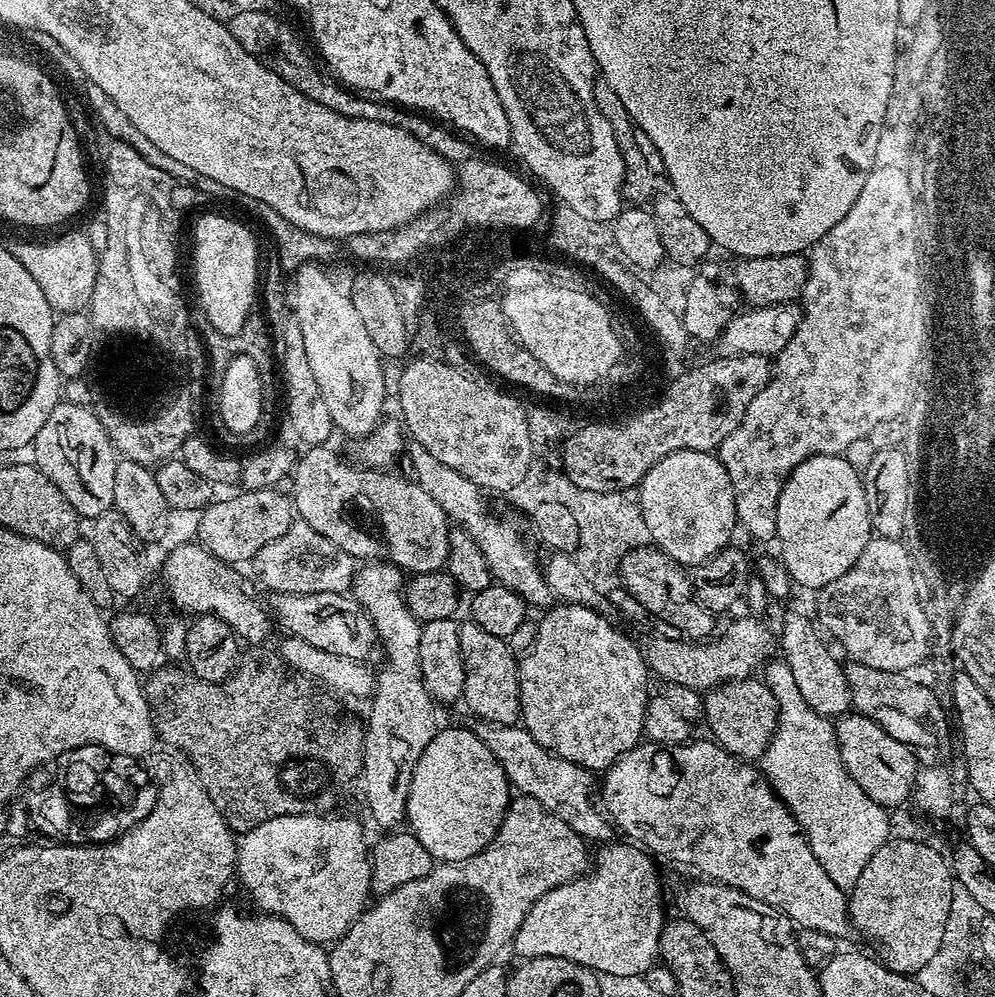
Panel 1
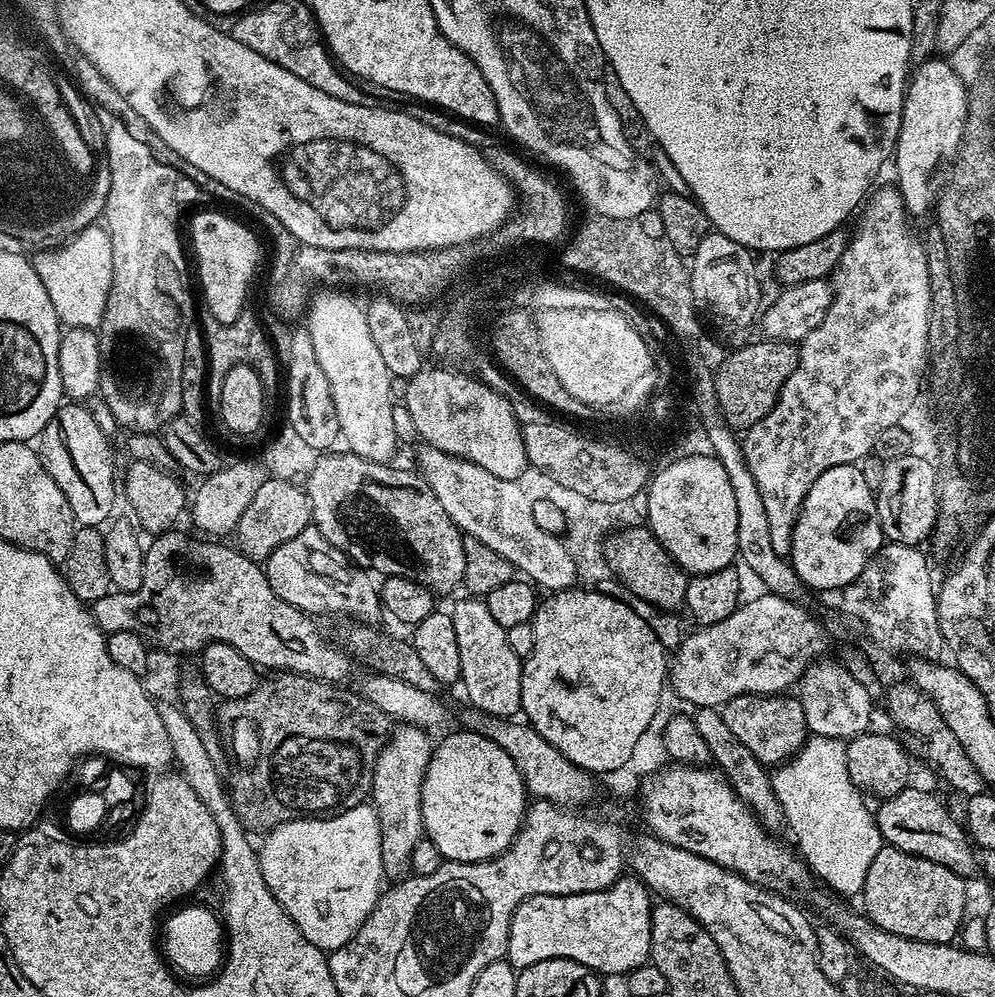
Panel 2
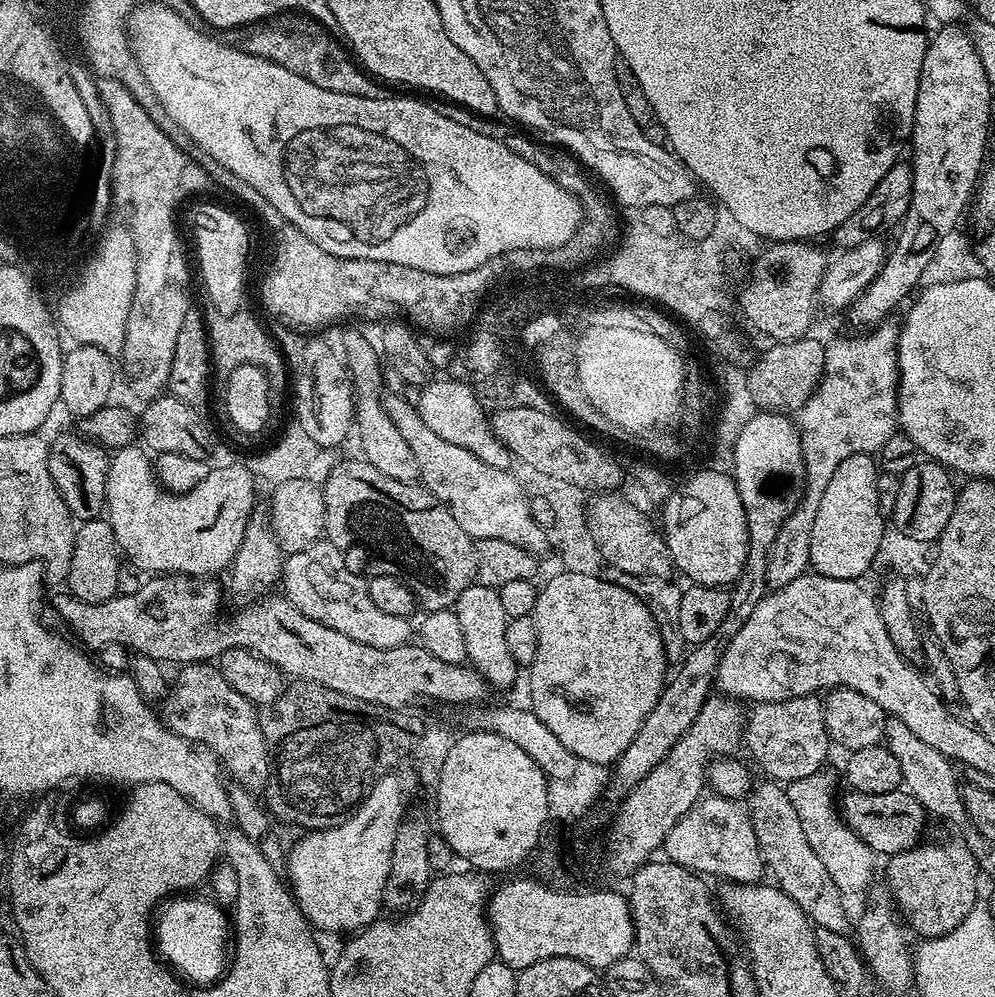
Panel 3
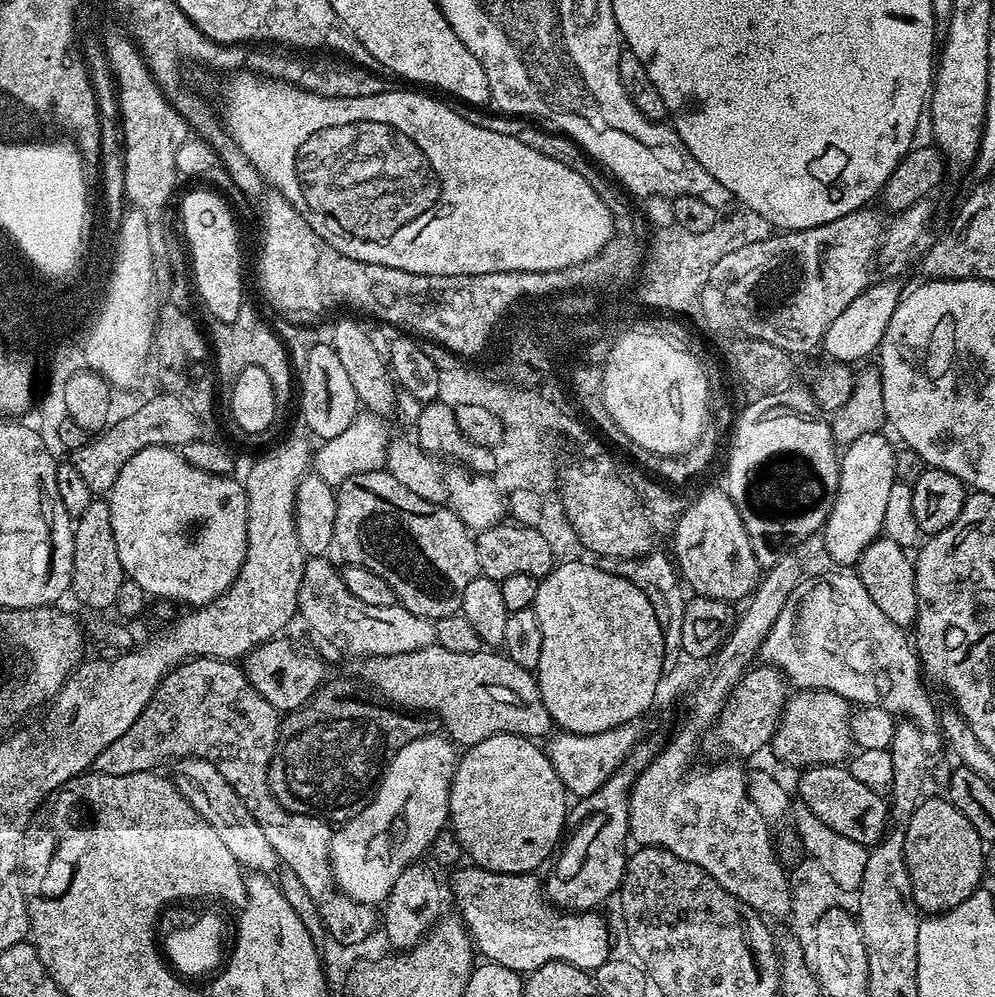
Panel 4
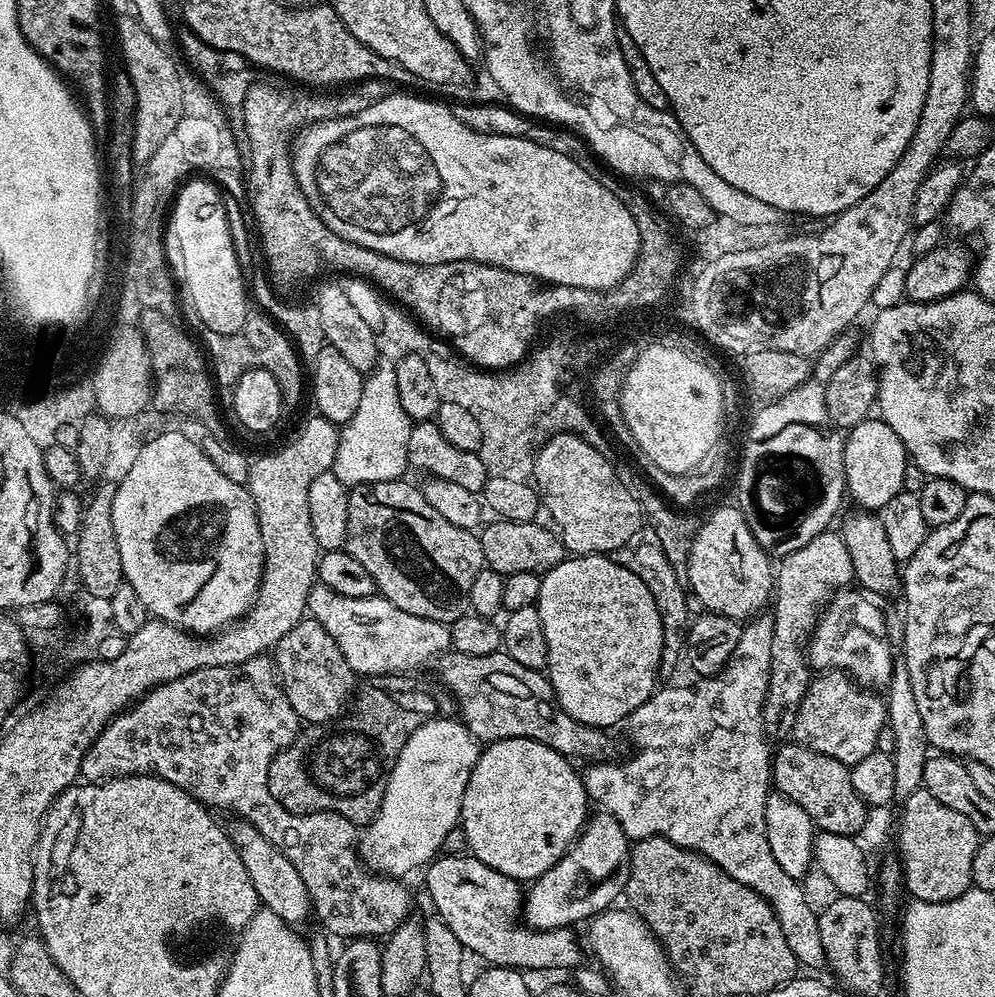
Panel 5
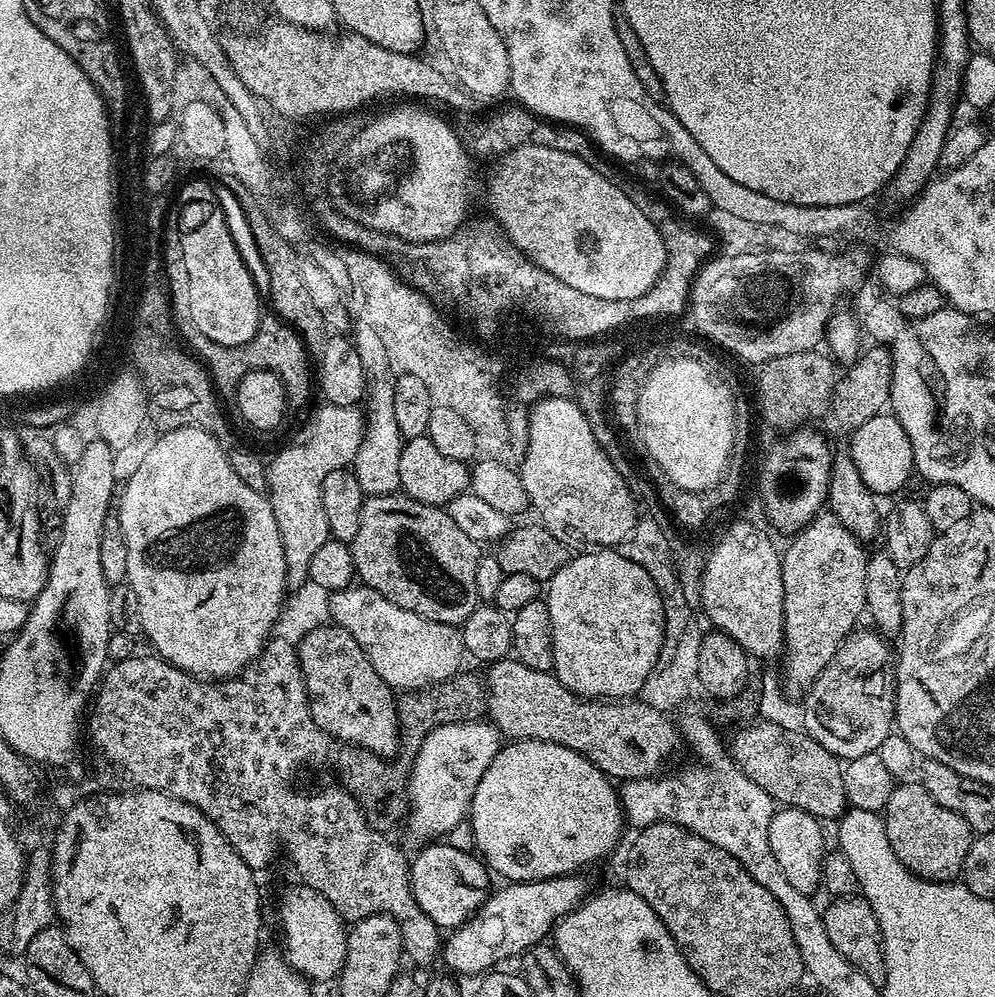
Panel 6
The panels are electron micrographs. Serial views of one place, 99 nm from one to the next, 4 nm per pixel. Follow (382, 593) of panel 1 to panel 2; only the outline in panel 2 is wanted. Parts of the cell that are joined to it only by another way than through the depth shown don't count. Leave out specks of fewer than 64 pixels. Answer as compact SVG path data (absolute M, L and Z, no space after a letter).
M396 730L388 738L374 766L374 782L370 803L376 809L380 833L382 834L382 870L388 882L399 882L412 872L412 855L420 840L425 839L424 823L422 822L422 782L426 778L426 766L430 766L433 737L419 730Z

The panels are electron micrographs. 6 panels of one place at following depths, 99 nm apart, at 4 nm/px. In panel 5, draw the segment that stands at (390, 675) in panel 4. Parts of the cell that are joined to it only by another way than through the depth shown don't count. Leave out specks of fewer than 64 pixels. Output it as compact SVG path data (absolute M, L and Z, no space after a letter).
M449 650L439 657L439 664L440 676L448 683L448 688L460 707L459 719L467 726L474 739L491 742L506 738L530 738L550 746L550 750L558 750L563 756L575 758L577 761L584 760L583 762L608 762L615 757L612 755L616 752L616 744L608 737L611 735L605 729L580 724L574 718L570 718L570 714L566 714L566 710L562 710L562 706L556 701L552 683L543 671L521 666L503 650L481 656Z

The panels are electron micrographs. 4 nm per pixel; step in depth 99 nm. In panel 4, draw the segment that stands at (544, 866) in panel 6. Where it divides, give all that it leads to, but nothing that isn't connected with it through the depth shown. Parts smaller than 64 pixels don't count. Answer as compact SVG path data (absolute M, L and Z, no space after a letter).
M503 732L478 742L457 759L450 786L448 818L451 832L456 835L473 865L489 872L532 874L537 871L535 868L542 867L544 863L547 865L557 851L565 835L564 819L567 821L570 816L570 796L564 791L564 783L558 778L554 766L550 766L547 751L536 744L539 743L535 739Z

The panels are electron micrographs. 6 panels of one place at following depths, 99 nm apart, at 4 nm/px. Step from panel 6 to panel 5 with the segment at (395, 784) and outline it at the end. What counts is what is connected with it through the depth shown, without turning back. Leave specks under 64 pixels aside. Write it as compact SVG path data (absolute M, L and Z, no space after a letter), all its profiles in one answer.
M411 675L369 676L359 685L354 696L356 712L349 711L331 726L312 726L301 731L293 744L283 748L268 767L270 794L286 810L304 816L307 812L337 812L352 824L366 826L378 814L386 794L388 775L410 734L437 715L440 704L428 688L423 688Z

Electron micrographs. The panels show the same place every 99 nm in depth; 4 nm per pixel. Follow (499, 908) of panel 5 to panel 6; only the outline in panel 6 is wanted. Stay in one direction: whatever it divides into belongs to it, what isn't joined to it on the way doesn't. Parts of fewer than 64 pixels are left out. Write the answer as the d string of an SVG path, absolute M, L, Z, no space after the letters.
M428 842L410 860L412 889L418 906L442 930L455 930L475 916L490 895L489 869L479 855L454 850L447 842Z

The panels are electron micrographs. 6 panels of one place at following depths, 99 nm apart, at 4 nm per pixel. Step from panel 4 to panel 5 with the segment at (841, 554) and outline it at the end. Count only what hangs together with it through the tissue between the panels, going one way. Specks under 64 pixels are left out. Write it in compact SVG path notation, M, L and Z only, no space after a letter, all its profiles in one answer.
M869 418L853 428L847 429L844 437L844 483L849 497L857 500L859 507L864 510L881 510L887 506L895 495L903 492L903 476L910 463L908 451L902 446L902 438L886 426L886 422L879 418Z

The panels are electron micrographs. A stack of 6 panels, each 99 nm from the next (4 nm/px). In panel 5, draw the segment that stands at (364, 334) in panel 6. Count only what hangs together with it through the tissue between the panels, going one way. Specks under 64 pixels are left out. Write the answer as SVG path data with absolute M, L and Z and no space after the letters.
M379 357L376 367L365 375L354 417L341 427L338 454L331 471L348 487L401 479L410 466L408 452L413 423L399 401L395 361Z

